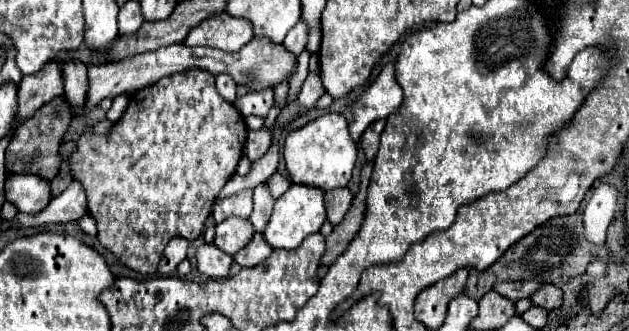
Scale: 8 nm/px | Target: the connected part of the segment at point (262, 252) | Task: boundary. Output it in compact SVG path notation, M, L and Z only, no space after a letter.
M257 232L245 248L241 248L237 254L233 254L233 260L235 260L241 268L245 268L245 266L257 266L257 264L261 264L271 252L273 252L273 250L267 246L267 242L263 242L263 236Z

